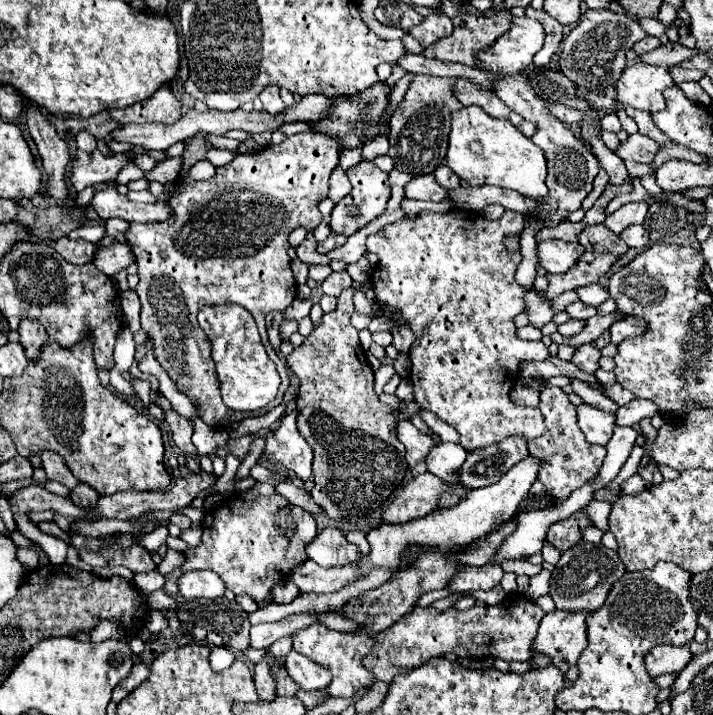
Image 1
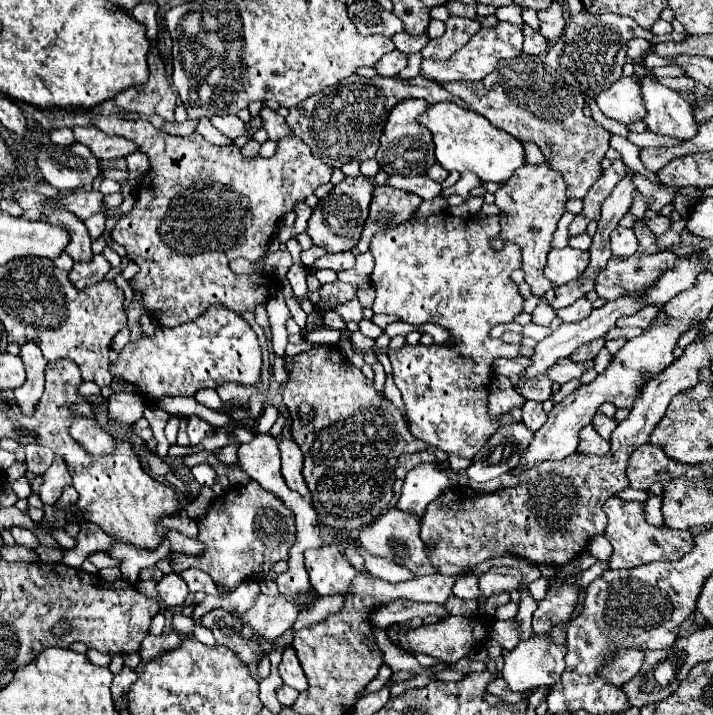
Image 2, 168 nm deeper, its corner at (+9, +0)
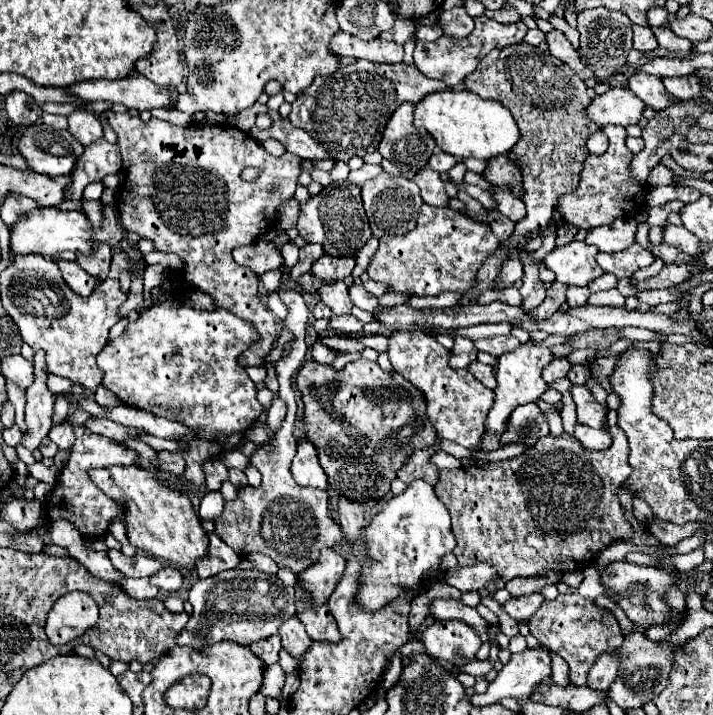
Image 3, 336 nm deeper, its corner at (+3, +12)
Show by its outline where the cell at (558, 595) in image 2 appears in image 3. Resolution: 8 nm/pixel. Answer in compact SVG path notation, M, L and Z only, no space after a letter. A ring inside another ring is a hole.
M529 594L529 596L519 596L519 598L513 598L513 600L507 600L503 604L505 612L509 616L513 616L517 622L523 622L523 620L529 620L529 616L533 616L539 606L545 602L543 594Z

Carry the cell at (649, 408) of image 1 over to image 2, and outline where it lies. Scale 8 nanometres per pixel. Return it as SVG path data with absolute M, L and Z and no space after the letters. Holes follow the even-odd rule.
M597 412L597 414L593 416L591 424L593 424L593 428L599 432L599 436L601 436L601 438L605 438L605 440L609 440L611 432L613 432L613 430L615 430L615 426L617 426L615 418L609 418L609 416L601 414L601 412Z

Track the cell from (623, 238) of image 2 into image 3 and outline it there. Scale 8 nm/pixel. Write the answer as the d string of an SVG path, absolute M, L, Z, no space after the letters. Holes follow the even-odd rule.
M621 216L613 220L609 226L593 228L585 242L597 246L601 252L619 252L635 242L637 224L639 222L635 220L635 216L627 216L627 218Z

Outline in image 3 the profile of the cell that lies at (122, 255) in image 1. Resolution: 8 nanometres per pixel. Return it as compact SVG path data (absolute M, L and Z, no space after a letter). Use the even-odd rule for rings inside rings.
M59 262L59 268L61 268L61 274L65 276L65 282L69 282L73 292L77 292L81 296L89 296L95 290L95 286L101 284L101 280L95 280L95 276L87 274L75 262Z

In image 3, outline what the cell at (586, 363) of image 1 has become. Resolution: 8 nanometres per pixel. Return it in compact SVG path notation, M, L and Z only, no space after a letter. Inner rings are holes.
M555 358L555 360L549 362L549 366L545 368L543 380L545 380L547 384L551 384L551 382L557 380L557 378L565 378L567 372L571 370L571 366L573 366L573 364L571 364L567 358Z

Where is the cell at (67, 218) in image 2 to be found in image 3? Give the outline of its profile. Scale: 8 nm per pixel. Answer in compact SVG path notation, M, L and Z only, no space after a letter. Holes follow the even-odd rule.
M97 244L97 248L91 252L91 256L85 256L85 254L77 252L77 262L89 274L105 280L107 272L109 272L109 264L111 264L111 248L107 244Z

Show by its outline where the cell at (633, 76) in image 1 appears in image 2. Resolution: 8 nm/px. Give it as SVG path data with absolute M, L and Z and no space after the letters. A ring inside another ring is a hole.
M631 76L617 80L611 88L597 96L597 106L607 118L621 122L625 126L643 120L645 108L641 104L639 78Z

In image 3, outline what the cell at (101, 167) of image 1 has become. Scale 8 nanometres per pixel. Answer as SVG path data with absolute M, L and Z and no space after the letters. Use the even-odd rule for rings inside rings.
M43 122L23 130L19 152L33 172L45 176L67 176L73 172L85 146L67 130L53 130Z

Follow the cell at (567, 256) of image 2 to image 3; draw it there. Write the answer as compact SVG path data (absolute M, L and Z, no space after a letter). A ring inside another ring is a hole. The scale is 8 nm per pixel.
M573 240L565 246L551 250L543 264L555 272L557 280L569 286L587 286L591 280L603 274L601 266L595 262L599 250L587 242Z

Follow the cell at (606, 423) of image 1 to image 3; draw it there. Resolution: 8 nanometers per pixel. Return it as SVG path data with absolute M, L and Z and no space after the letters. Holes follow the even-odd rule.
M577 424L573 436L589 450L605 450L611 444L611 434L609 430L597 430L597 428L589 428L585 424Z

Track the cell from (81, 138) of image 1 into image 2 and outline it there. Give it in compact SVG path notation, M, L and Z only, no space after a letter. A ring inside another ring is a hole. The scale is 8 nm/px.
M59 128L59 130L49 132L49 140L55 142L55 144L59 144L59 146L71 146L75 142L71 128Z

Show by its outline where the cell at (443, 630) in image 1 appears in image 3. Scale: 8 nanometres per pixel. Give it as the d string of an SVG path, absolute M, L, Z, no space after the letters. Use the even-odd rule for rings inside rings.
M435 620L421 632L427 654L443 658L453 666L471 662L481 646L479 634L461 620Z

